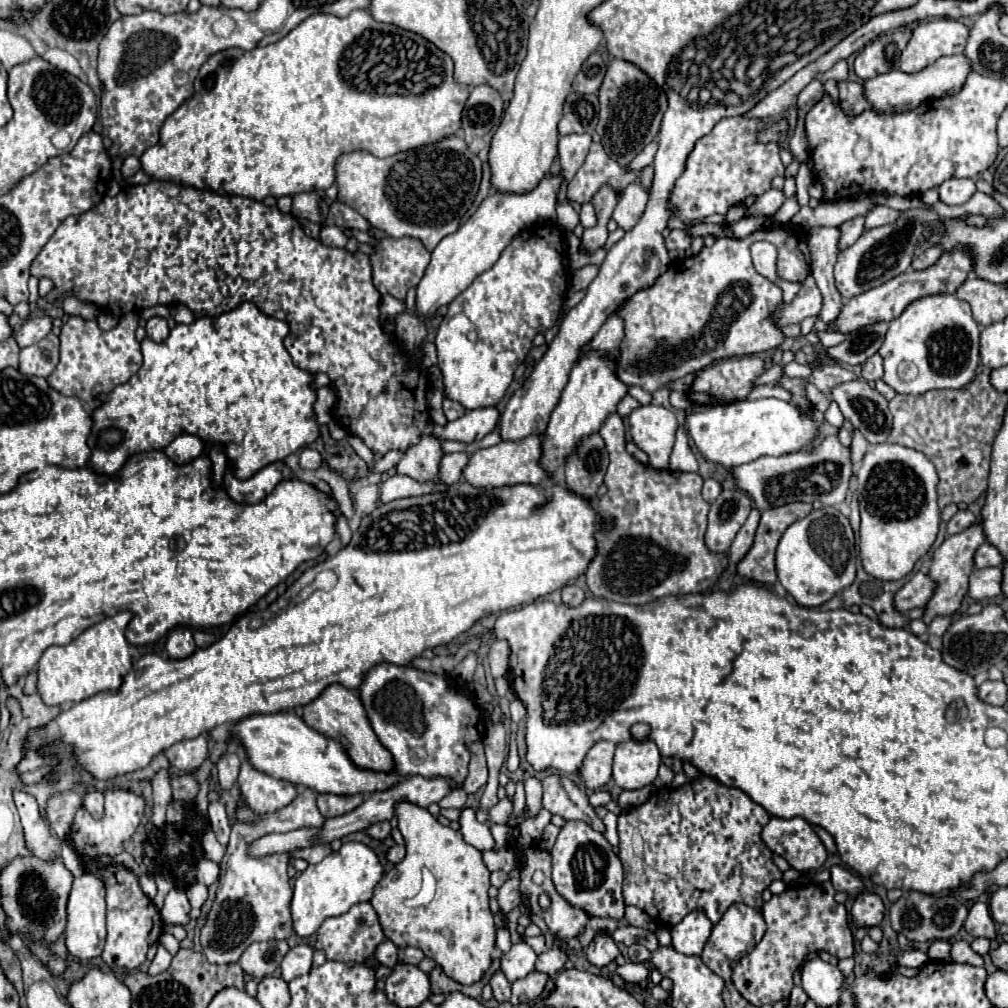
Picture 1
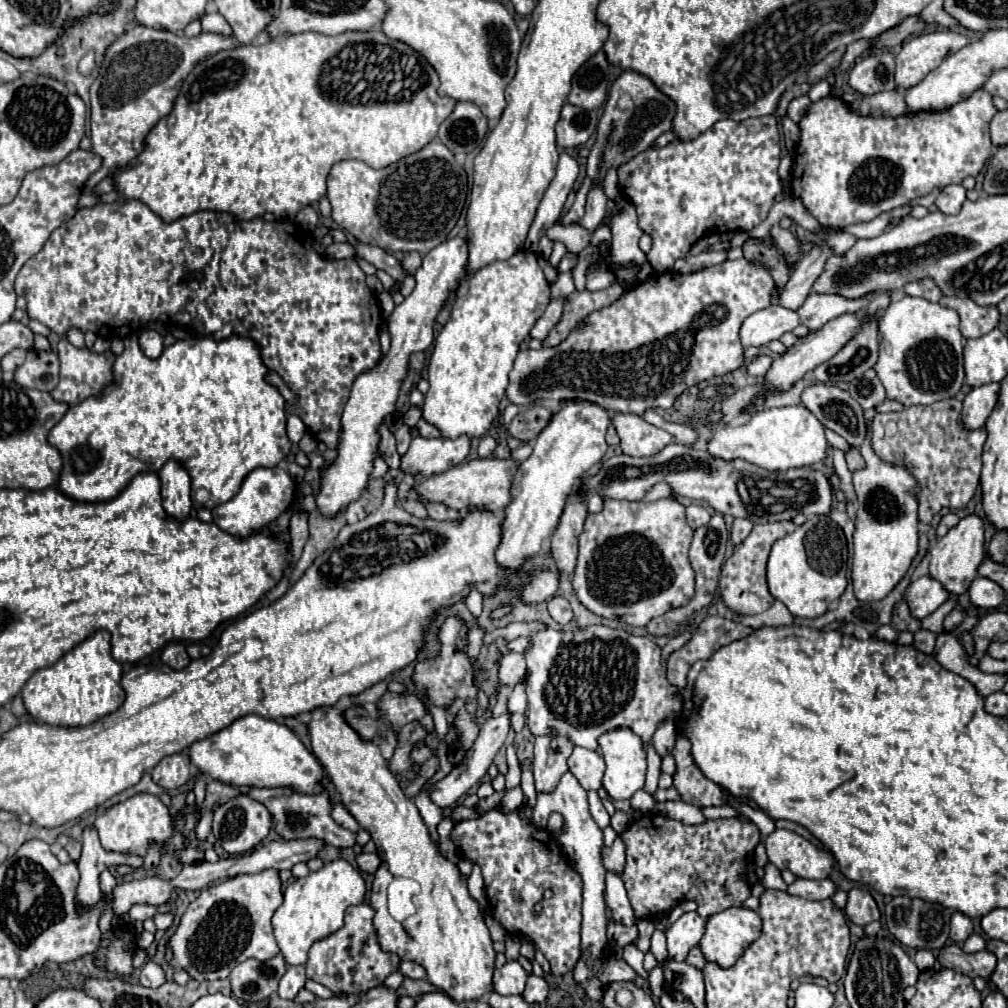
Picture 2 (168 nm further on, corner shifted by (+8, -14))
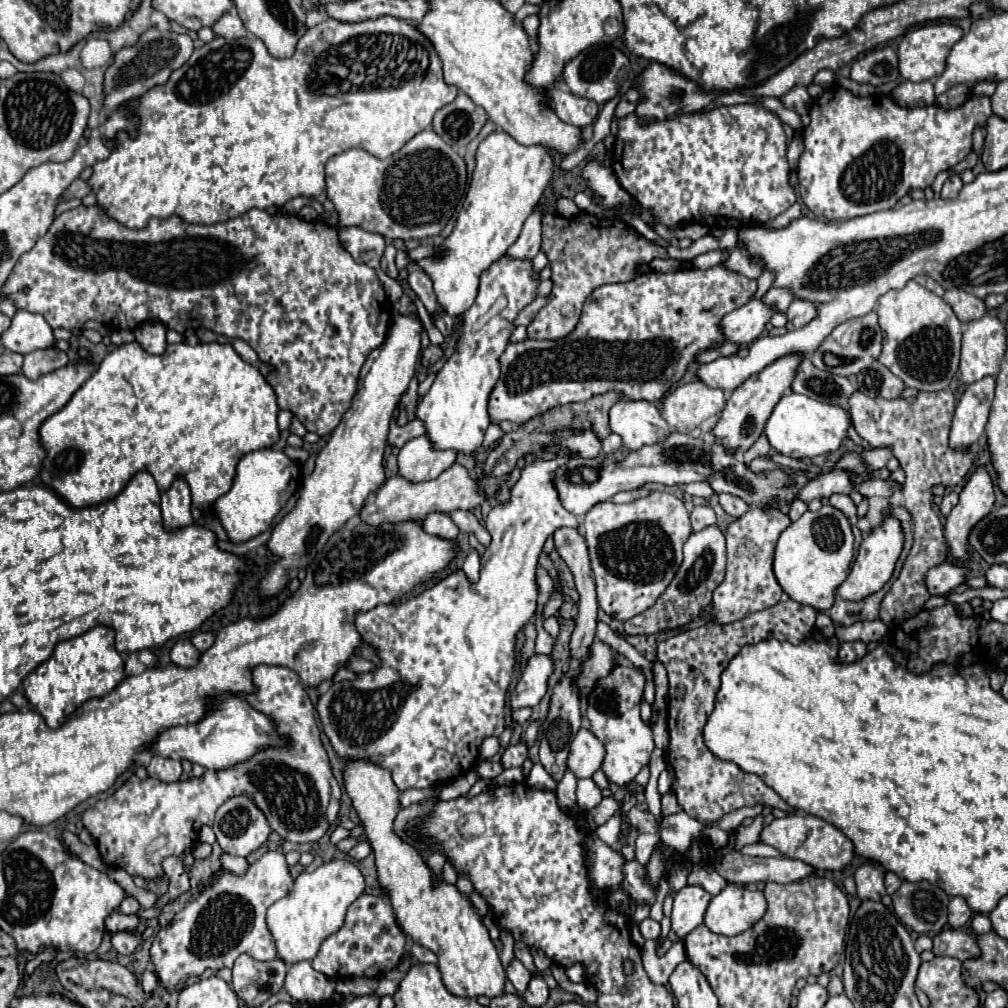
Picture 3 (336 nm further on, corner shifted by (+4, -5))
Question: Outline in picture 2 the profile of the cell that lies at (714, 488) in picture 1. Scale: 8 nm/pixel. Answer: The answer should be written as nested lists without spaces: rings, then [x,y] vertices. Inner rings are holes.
[[[690,505],[686,509],[686,521],[692,529],[698,529],[698,527],[704,527],[704,523],[710,521],[710,513],[702,505]]]

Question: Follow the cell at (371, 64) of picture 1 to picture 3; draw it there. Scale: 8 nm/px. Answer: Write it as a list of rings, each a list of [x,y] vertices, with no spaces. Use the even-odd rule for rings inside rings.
[[[392,16],[378,18],[376,22],[356,22],[356,24],[336,22],[328,18],[322,24],[306,30],[306,34],[298,40],[296,50],[290,58],[272,58],[264,42],[256,36],[244,36],[236,40],[214,38],[212,42],[196,48],[192,58],[180,70],[174,70],[172,78],[166,84],[154,86],[140,98],[138,106],[134,108],[134,114],[140,118],[138,136],[132,140],[126,132],[120,132],[112,154],[106,160],[96,162],[92,166],[94,172],[88,184],[92,186],[98,198],[98,204],[106,208],[108,214],[112,214],[112,218],[126,224],[128,228],[144,228],[150,218],[168,218],[172,214],[182,216],[186,222],[216,224],[230,218],[238,218],[252,208],[284,206],[288,200],[298,198],[298,196],[304,196],[304,198],[320,196],[326,190],[324,166],[332,156],[348,148],[362,148],[376,158],[388,158],[396,154],[416,134],[430,128],[434,114],[442,106],[450,104],[456,98],[456,94],[458,94],[458,88],[448,86],[442,78],[442,62],[434,46],[430,44],[430,40],[424,34],[420,34],[412,24],[400,22],[398,18],[392,18]]]

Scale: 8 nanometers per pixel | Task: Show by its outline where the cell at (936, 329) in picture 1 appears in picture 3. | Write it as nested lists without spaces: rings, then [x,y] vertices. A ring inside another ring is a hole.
[[[910,280],[902,290],[890,290],[878,300],[878,318],[880,318],[880,328],[884,332],[880,362],[894,376],[898,376],[904,382],[904,386],[916,388],[918,392],[938,392],[938,390],[946,390],[952,384],[952,380],[958,376],[962,324],[956,318],[950,304],[946,304],[934,292]]]

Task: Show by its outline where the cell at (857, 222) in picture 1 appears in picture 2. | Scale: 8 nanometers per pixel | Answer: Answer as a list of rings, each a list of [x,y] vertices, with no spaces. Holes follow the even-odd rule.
[[[814,247],[792,271],[788,283],[778,295],[778,303],[786,309],[798,309],[810,295],[814,279],[822,273],[826,259],[832,255],[828,247]]]

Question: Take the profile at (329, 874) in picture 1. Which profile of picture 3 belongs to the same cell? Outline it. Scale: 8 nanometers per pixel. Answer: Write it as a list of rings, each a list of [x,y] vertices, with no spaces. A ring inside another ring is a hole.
[[[330,860],[318,866],[314,872],[302,872],[284,900],[274,902],[268,908],[266,924],[274,936],[278,956],[284,962],[312,960],[330,934],[338,932],[344,924],[346,908],[364,892],[362,872],[348,860]]]

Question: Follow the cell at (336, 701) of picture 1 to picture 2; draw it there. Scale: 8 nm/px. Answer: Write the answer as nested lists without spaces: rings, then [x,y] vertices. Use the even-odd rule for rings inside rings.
[[[334,707],[314,709],[308,729],[312,751],[328,771],[340,793],[340,801],[376,843],[376,853],[382,863],[374,873],[370,905],[376,911],[374,927],[380,945],[402,957],[402,961],[408,959],[422,965],[428,973],[428,981],[442,989],[450,999],[458,1003],[478,1001],[492,991],[496,953],[480,907],[468,895],[466,879],[454,863],[440,855],[414,801],[402,793],[398,779],[388,769],[380,749],[374,743],[362,741],[358,733],[346,725],[342,711]],[[396,877],[408,877],[420,883],[416,913],[404,921],[396,921],[388,913],[386,889]]]

